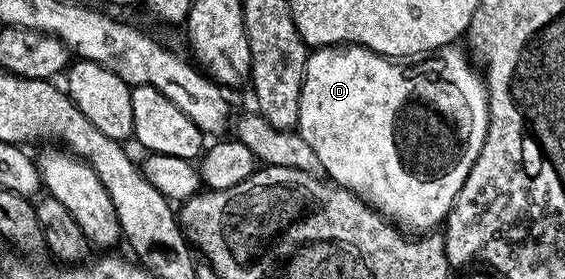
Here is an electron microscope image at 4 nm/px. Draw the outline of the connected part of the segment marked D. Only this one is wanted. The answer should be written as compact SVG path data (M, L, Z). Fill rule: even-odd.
M346 44L341 48L318 48L306 59L306 75L302 81L304 93L300 96L302 107L300 108L300 116L296 127L297 133L301 134L304 140L308 140L312 152L316 152L325 177L329 181L336 182L343 186L345 190L357 194L362 201L367 202L369 206L373 206L387 219L393 220L399 227L405 228L418 236L437 231L445 223L446 217L450 214L450 209L454 206L456 196L476 160L476 156L480 156L480 148L484 148L484 140L490 123L490 97L486 95L486 84L483 75L479 71L477 74L470 67L471 59L468 57L467 51L465 49L463 49L464 51L457 50L458 48L454 44L443 46L433 56L422 56L409 64L386 58L383 54L374 54L364 46L353 44ZM366 118L378 118L378 134L366 134Z

